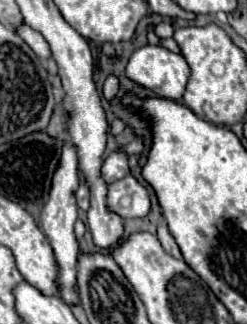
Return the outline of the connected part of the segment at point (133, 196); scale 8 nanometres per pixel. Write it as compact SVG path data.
M128 174L120 182L108 186L106 206L120 218L140 218L150 212L150 196L146 188Z

